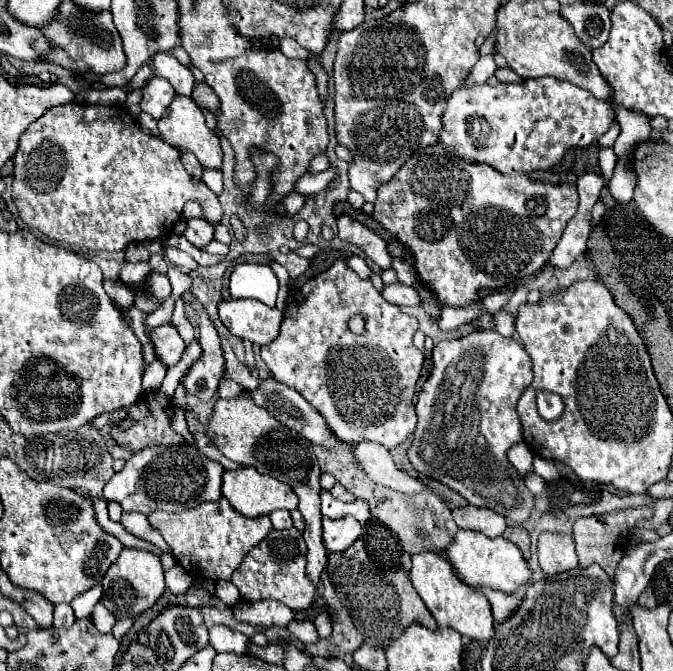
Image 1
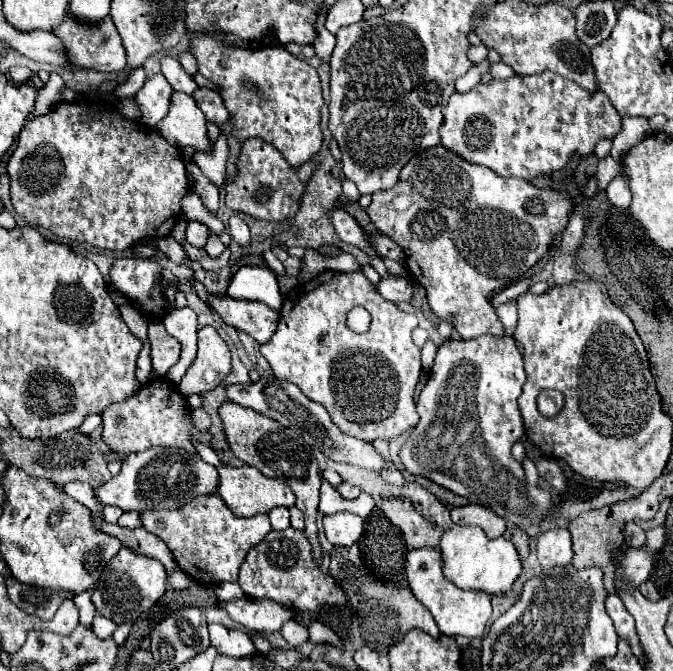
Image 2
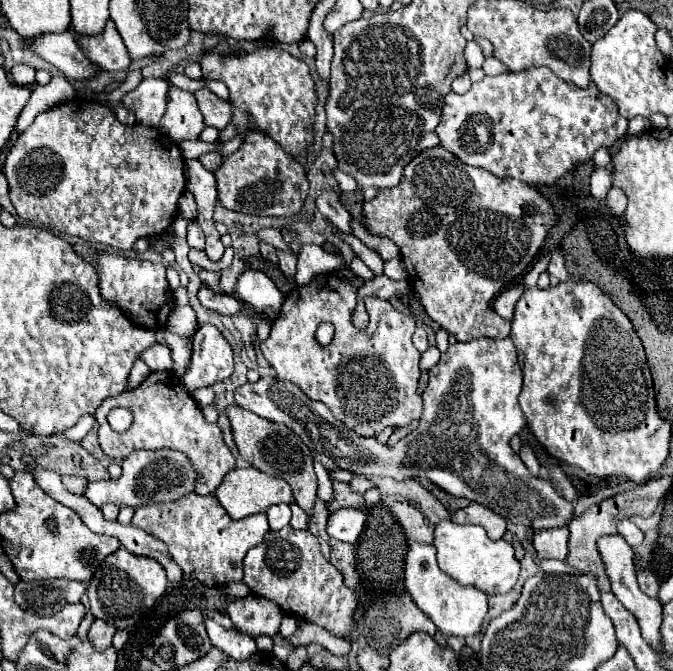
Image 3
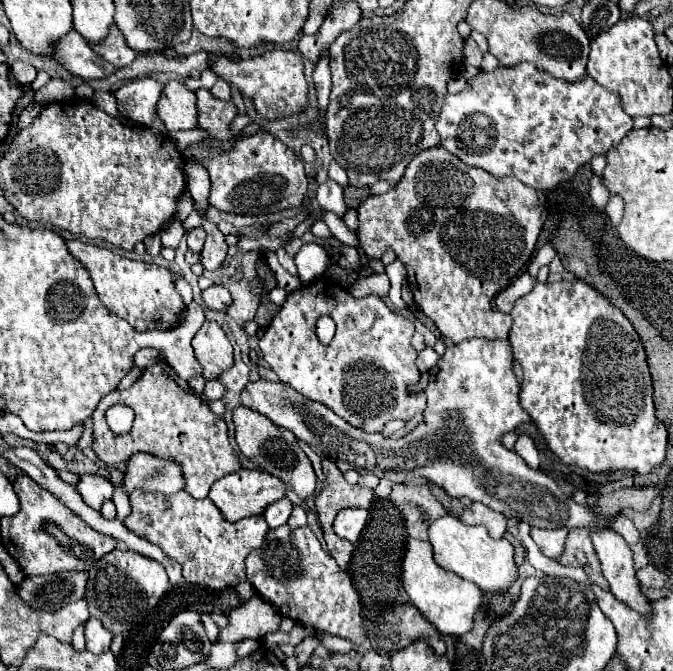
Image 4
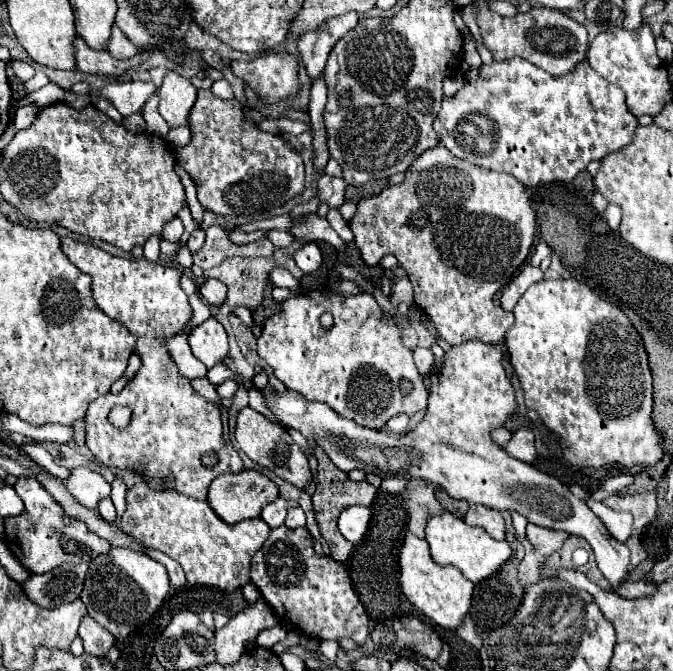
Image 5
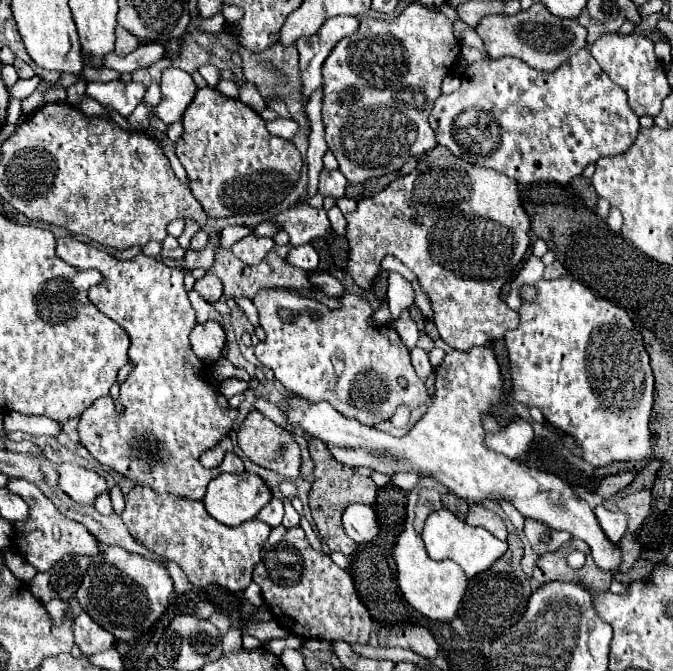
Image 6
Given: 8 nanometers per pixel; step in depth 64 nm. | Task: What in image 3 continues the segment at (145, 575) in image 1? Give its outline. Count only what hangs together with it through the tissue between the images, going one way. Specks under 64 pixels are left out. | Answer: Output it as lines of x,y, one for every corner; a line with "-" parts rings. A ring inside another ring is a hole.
120,546
118,552
114,552
104,560
104,564
100,564
98,572
94,572
88,584
86,596
90,600
90,612
94,618
110,622
116,630
130,628
140,620
144,610
150,608
158,596
164,594
166,584
166,572
156,560
132,556
126,548

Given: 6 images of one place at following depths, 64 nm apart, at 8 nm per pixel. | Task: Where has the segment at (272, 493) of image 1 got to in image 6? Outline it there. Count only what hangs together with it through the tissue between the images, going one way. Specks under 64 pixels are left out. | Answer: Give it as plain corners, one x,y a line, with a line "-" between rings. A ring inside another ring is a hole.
244,472
244,474
220,474
220,476
212,478
206,488
202,504
214,520
218,520
226,526
240,526
242,522
256,518
256,514
270,500
272,500
272,494
270,494
268,486
262,482
262,478
258,478
256,474

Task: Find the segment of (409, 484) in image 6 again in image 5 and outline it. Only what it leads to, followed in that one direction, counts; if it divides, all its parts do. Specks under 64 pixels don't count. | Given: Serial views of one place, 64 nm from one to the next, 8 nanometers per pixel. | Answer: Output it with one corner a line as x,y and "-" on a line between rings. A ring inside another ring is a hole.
390,476
390,478
384,478
382,480
382,486
380,490
388,492
388,494
398,494
406,488
406,484
410,482
410,478
404,478
404,476

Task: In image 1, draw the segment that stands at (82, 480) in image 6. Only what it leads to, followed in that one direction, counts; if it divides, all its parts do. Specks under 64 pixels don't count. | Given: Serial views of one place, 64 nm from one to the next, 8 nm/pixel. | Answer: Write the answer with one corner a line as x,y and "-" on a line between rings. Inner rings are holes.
150,446
132,454
102,494
106,502
120,502
124,512
142,512
146,516
154,510
182,512
200,502
220,500
222,472
224,468
218,462
208,460
194,446

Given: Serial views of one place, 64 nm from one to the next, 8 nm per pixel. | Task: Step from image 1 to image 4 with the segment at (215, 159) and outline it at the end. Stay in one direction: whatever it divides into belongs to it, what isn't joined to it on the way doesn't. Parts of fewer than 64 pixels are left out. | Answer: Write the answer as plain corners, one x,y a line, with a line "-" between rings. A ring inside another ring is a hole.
170,80
160,94
158,116
164,120
168,132
196,128
196,94
182,82

